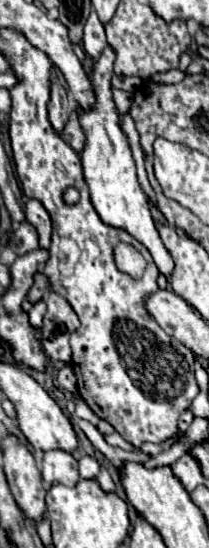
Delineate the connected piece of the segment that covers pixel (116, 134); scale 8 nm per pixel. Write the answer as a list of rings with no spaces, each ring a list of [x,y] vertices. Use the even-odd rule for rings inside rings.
[[[107,46],[101,52],[101,56],[97,60],[93,60],[91,72],[87,72],[87,78],[95,86],[95,106],[89,108],[89,110],[83,110],[77,104],[79,124],[83,128],[83,134],[87,136],[87,144],[83,146],[83,152],[79,154],[81,156],[83,178],[89,186],[91,202],[93,202],[97,214],[101,216],[101,220],[109,226],[127,230],[133,238],[137,238],[141,244],[145,244],[147,250],[151,252],[159,272],[169,276],[175,268],[175,262],[173,262],[171,254],[167,252],[167,248],[163,246],[163,242],[157,234],[157,228],[153,224],[153,218],[151,218],[151,212],[149,212],[149,202],[147,202],[147,198],[145,198],[145,194],[143,194],[143,190],[137,182],[131,148],[129,148],[127,136],[121,128],[121,118],[119,118],[115,102],[113,102],[113,94],[111,94],[113,60],[115,60],[115,52],[113,52],[111,46]]]

